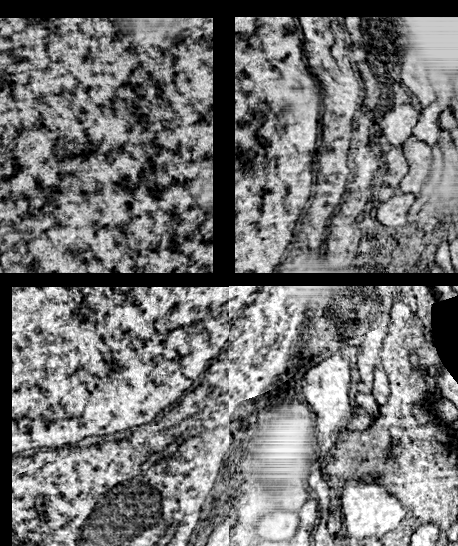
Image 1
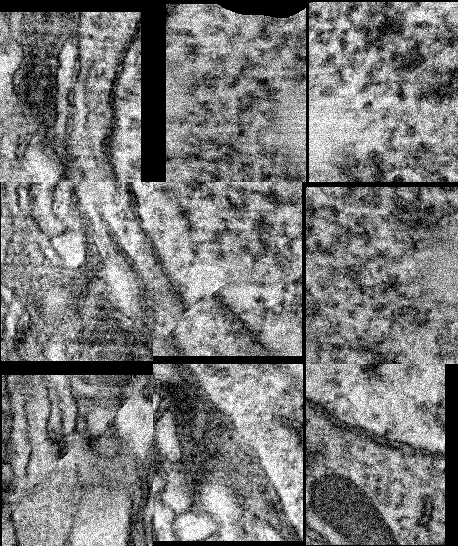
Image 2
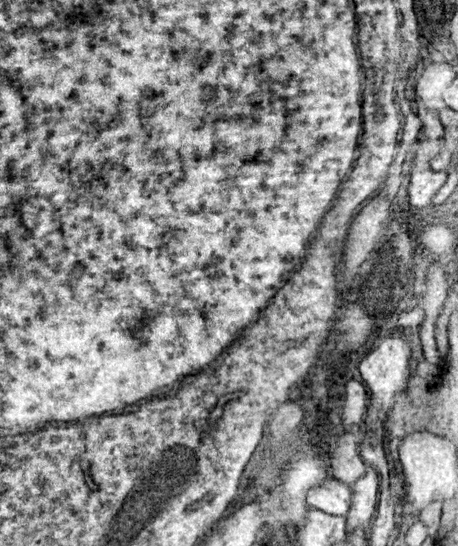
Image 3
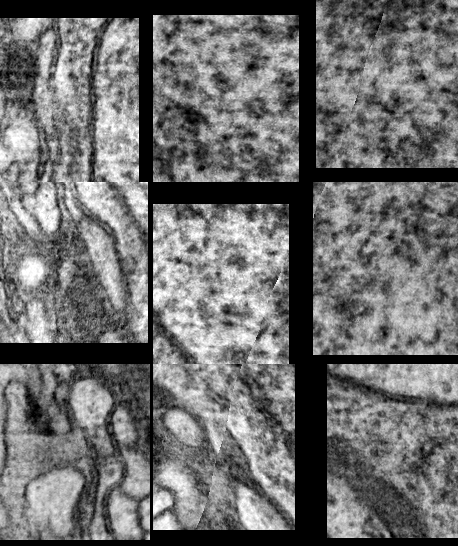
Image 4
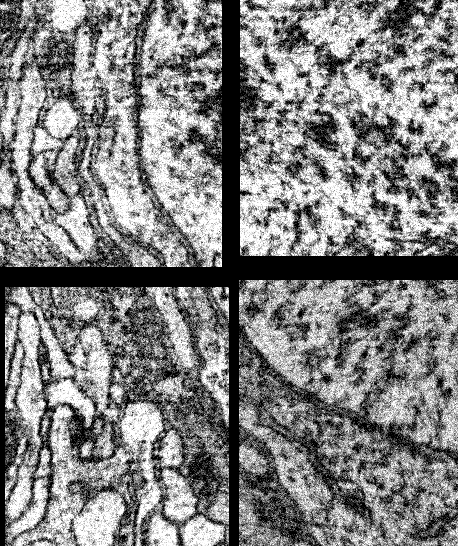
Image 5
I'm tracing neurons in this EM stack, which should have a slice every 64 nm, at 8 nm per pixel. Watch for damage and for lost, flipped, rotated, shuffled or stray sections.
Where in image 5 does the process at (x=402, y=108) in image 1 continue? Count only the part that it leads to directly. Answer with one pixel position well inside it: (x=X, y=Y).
(x=60, y=118)

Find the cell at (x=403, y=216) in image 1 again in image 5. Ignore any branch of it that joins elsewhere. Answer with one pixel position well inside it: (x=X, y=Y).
(x=75, y=222)

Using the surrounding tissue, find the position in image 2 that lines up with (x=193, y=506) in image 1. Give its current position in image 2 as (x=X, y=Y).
(x=287, y=496)

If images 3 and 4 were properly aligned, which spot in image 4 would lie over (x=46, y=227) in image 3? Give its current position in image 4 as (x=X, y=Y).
(x=437, y=204)

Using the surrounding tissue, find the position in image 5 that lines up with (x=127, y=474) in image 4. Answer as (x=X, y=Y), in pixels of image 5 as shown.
(x=166, y=500)

